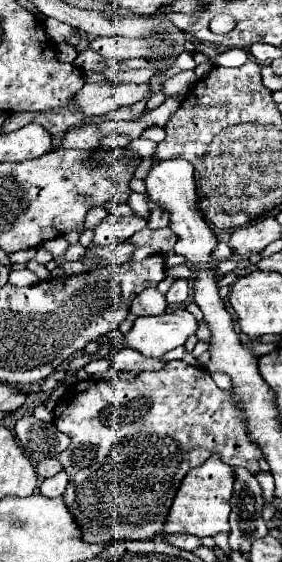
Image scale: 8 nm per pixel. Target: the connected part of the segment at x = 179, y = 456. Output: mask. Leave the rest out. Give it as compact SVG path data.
M170 360L162 370L140 372L134 382L118 378L82 380L58 400L54 424L72 438L58 460L70 478L64 504L82 530L84 542L112 544L114 540L156 540L162 534L182 478L188 470L204 464L212 454L220 454L228 466L244 466L252 474L260 470L260 448L248 440L244 412L234 402L234 392L220 390L206 368L190 366L184 360Z

